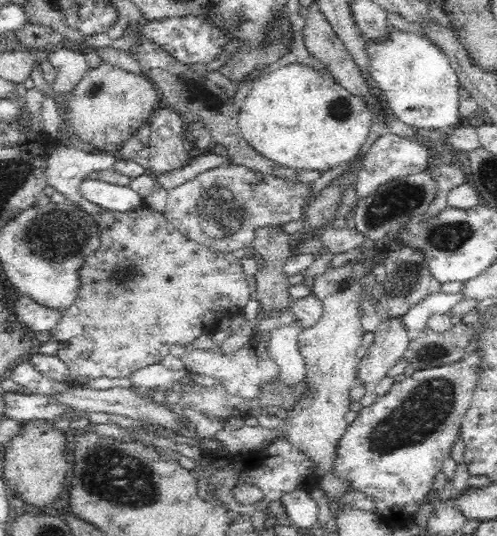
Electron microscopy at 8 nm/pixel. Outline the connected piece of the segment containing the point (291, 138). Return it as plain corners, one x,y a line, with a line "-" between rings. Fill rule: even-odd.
292,61
264,72
240,100
239,127
249,144
292,169
329,170
357,156
371,128
369,107
315,66

